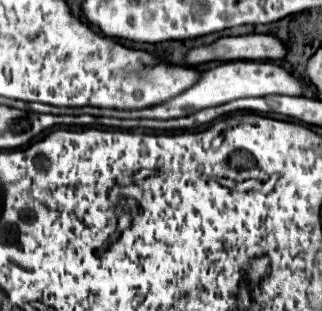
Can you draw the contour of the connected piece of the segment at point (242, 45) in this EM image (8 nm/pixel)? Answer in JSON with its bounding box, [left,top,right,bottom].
[187,34,287,66]

